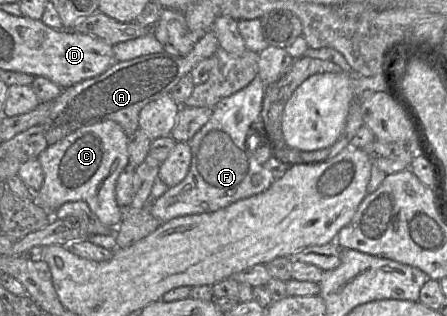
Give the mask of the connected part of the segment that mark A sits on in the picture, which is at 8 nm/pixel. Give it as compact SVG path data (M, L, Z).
M210 30L186 55L175 56L162 51L116 62L104 73L63 89L53 101L48 117L41 124L48 146L81 127L107 120L118 123L129 137L139 128L141 109L149 102L170 93L183 76L189 74L202 60L212 57L218 47L217 37Z

